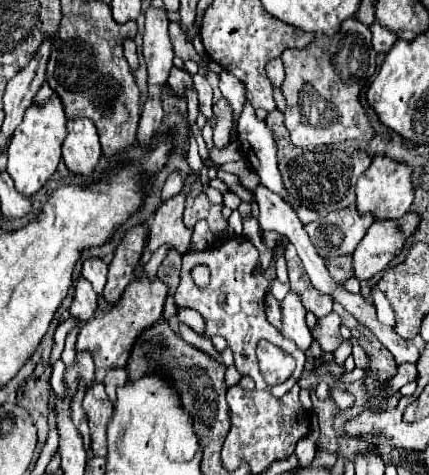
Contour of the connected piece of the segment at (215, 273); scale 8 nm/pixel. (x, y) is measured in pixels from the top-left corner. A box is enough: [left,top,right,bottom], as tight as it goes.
[175,238,305,398]

